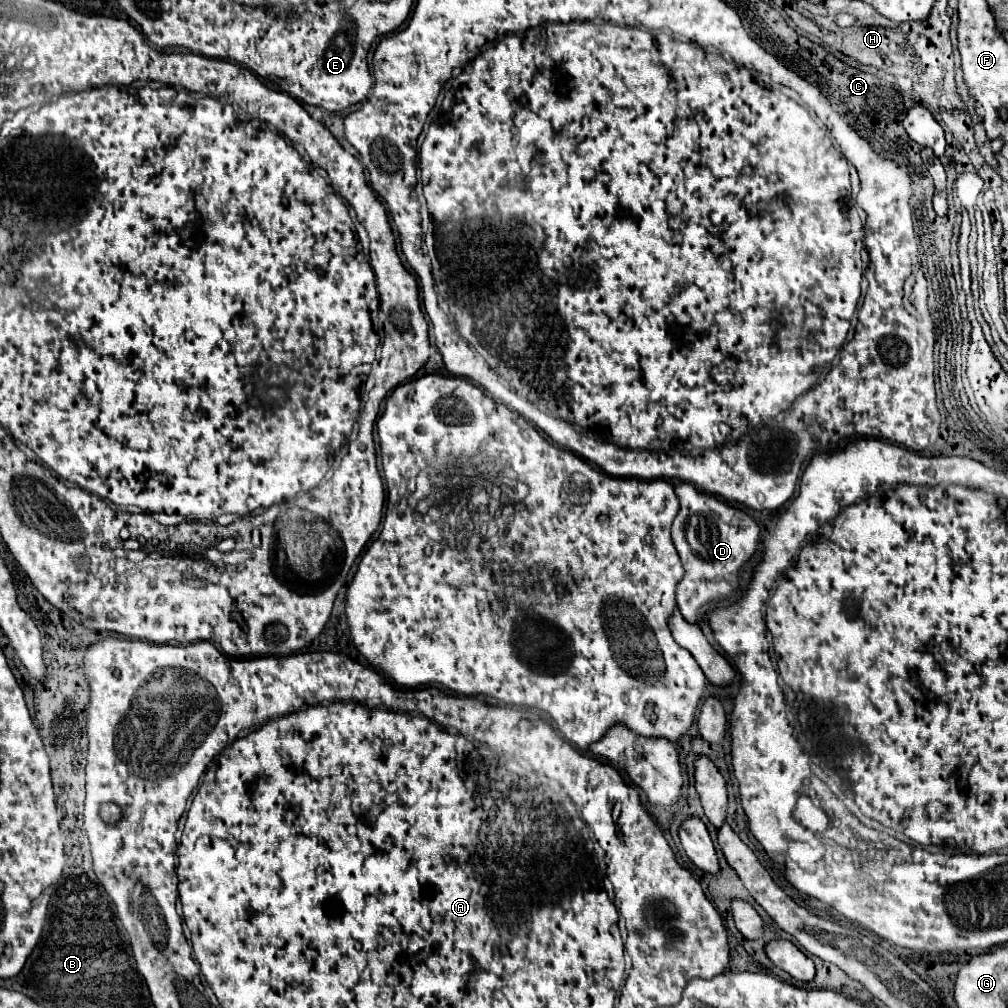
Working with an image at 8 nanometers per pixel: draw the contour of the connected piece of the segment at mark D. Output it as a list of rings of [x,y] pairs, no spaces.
[[[682,482],[674,490],[680,500],[680,512],[672,524],[672,542],[684,566],[684,578],[676,586],[676,602],[682,616],[694,624],[704,604],[722,602],[738,590],[738,570],[754,556],[760,542],[760,528],[740,508],[698,492],[692,484]]]

